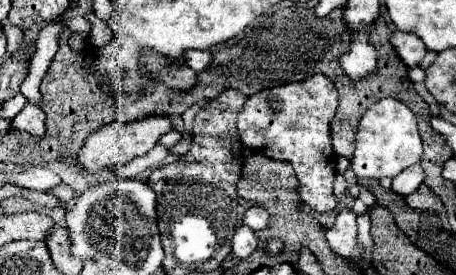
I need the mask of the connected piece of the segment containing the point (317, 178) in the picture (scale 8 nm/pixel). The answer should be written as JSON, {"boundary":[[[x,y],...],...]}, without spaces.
{"boundary":[[[312,75],[304,81],[264,89],[248,97],[238,113],[238,137],[254,153],[288,161],[298,177],[298,197],[316,211],[336,209],[332,181],[336,177],[336,155],[330,139],[330,123],[336,115],[338,91],[326,75]]]}

